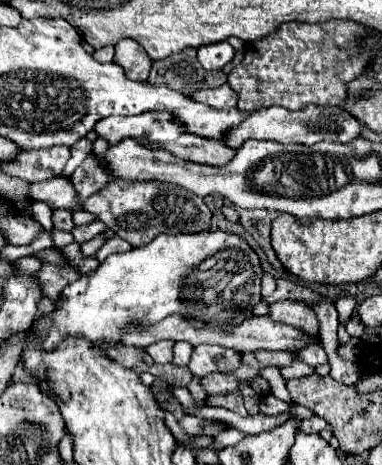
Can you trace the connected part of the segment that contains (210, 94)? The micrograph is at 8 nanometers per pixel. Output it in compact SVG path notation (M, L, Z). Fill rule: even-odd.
M222 84L218 88L198 90L192 94L192 98L208 104L212 108L230 108L230 106L236 106L236 102L238 102L238 94L234 94L234 90L230 90L228 84Z

